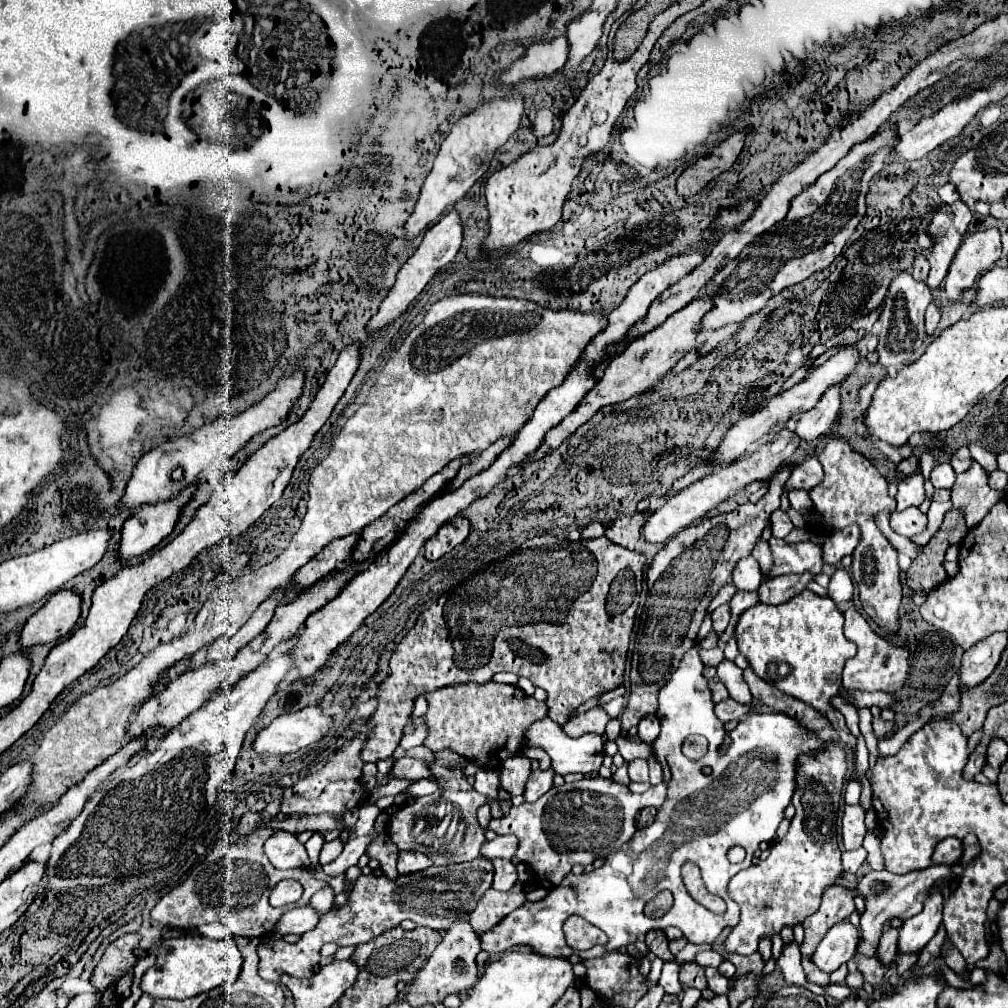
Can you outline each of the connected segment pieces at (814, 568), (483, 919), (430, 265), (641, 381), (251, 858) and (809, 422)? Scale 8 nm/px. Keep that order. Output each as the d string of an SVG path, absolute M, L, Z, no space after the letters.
M772 537L770 541L770 553L774 559L772 569L764 579L772 579L776 575L784 573L812 573L818 575L824 571L824 561L822 561L822 547L812 543L812 541L802 541L802 543L786 543L784 539Z
M488 889L478 905L472 909L472 913L468 915L470 919L470 925L478 931L478 933L484 933L484 931L490 931L498 925L498 921L502 921L508 913L512 913L514 909L518 909L522 903L526 901L526 895L522 891L506 891L506 893L500 893L500 891L494 891L494 889Z
M452 209L448 215L444 215L436 225L432 225L432 227L424 233L424 239L422 239L420 247L414 251L414 255L408 259L408 263L402 265L394 287L390 289L388 297L382 301L378 313L370 319L368 329L370 329L370 331L382 329L382 327L386 327L388 323L392 323L398 315L402 315L402 313L406 311L406 307L416 299L416 295L420 295L420 291L428 285L428 281L430 281L444 265L448 265L448 263L456 257L456 253L458 253L458 249L460 249L460 243L462 243L460 211L458 211L458 209Z
M702 295L700 299L688 303L684 309L676 311L674 315L670 315L666 319L666 323L662 323L658 329L642 335L640 339L628 343L628 347L624 351L620 351L604 369L602 377L596 381L596 385L586 393L584 401L580 401L580 407L576 407L576 411L572 411L562 423L558 423L556 427L552 427L548 431L548 435L544 437L544 443L532 453L528 455L528 461L536 461L540 457L546 457L548 453L552 453L552 449L558 449L564 441L564 437L570 437L574 433L574 429L578 429L580 425L584 425L586 421L590 421L596 411L600 411L606 405L614 405L614 403L622 403L634 395L644 393L650 383L658 381L664 373L668 373L688 351L696 351L696 337L700 333L700 319L704 317L704 313L708 313L712 309L712 303L706 295Z
M262 827L246 837L244 843L236 843L236 831L230 835L232 843L226 843L224 847L216 847L204 863L200 863L192 875L178 887L174 887L170 893L166 893L156 907L152 909L152 919L156 919L160 925L168 927L200 927L204 923L224 923L230 931L230 935L238 937L264 937L270 935L280 919L282 913L292 909L294 905L284 907L272 907L268 903L268 895L274 889L274 885L282 879L296 879L304 887L304 895L296 903L298 907L308 905L310 897L324 885L324 881L318 881L310 875L308 869L290 869L290 871L278 871L268 863L268 857L264 857L264 841L272 835L272 829Z
M834 385L824 393L824 397L818 401L814 409L800 413L796 417L794 433L806 443L828 435L836 421L838 409L840 409L840 387Z

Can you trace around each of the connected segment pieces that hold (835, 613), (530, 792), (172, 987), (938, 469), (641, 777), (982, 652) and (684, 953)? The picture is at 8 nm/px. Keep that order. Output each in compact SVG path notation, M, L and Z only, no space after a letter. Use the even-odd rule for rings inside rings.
M804 589L798 597L784 605L754 605L744 611L738 625L738 649L748 657L750 667L764 681L772 681L782 693L792 695L814 709L826 713L832 721L832 727L838 731L838 743L850 747L856 753L856 737L848 731L844 717L840 711L832 709L830 699L838 695L842 687L842 669L844 663L856 655L856 645L850 643L844 633L844 615L838 611L836 603L828 597L820 597L808 589ZM778 665L790 665L788 675L778 675Z
M548 769L548 771L532 771L532 775L530 775L530 779L528 779L528 785L526 785L526 793L524 793L524 797L526 797L526 801L538 801L548 789L552 789L552 779L554 779L554 769Z
M184 935L166 939L158 947L156 963L142 977L142 991L158 999L188 999L220 985L232 985L242 969L242 953L238 951L234 937L216 941L202 935Z
M936 465L932 469L930 481L936 489L952 489L952 485L956 481L956 473L954 473L952 465Z
M634 759L628 763L628 773L632 781L648 781L648 761L646 759Z
M994 633L982 643L976 643L972 649L964 651L962 665L958 669L960 689L974 689L980 685L998 665L1000 655L1006 647L1006 633Z
M686 943L686 947L676 955L676 963L694 961L698 951L708 951L708 949L712 949L712 945L692 945L692 943Z

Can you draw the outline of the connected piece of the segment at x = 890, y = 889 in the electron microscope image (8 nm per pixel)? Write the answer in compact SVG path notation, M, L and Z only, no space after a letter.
M932 865L928 869L912 871L906 875L894 875L890 871L870 871L862 879L858 879L858 891L866 895L866 911L860 919L864 939L860 941L858 949L860 951L876 951L884 923L890 921L892 917L900 917L904 921L904 919L910 919L912 915L920 913L922 903L926 901L930 891L934 887L944 889L948 885L950 877L952 877L952 869L948 865Z

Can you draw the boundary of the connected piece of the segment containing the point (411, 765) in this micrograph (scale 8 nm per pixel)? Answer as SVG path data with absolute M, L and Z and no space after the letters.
M402 757L394 763L394 769L390 773L392 777L402 777L402 779L430 779L432 773L430 769L418 761L418 759L408 759L408 757Z

